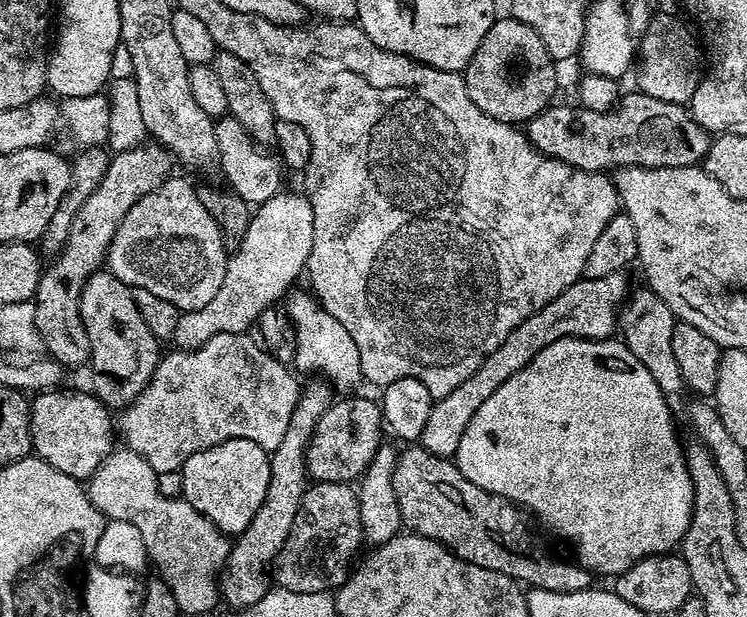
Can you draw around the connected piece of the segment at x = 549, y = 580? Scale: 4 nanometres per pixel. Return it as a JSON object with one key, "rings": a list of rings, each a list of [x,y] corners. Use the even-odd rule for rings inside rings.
{"rings":[[[423,446],[405,448],[394,466],[393,484],[403,527],[409,533],[444,544],[458,558],[498,570],[524,586],[562,594],[593,587],[594,576],[588,569],[571,559],[555,560],[544,549],[528,525],[529,517],[512,501],[474,486],[451,459],[430,454]]]}

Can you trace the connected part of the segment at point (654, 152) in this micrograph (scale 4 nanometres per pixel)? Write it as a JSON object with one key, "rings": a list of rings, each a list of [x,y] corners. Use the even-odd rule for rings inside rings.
{"rings":[[[639,90],[625,91],[616,107],[609,112],[586,110],[579,106],[556,107],[549,106],[528,121],[526,135],[543,156],[561,160],[578,170],[607,173],[617,168],[690,168],[699,165],[708,152],[710,133],[685,105],[662,102],[662,98],[650,98],[650,94]]]}

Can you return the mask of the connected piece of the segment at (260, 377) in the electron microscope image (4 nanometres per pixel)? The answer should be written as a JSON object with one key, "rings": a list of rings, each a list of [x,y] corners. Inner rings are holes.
{"rings":[[[242,332],[214,334],[200,348],[172,350],[169,356],[161,355],[160,364],[142,394],[119,413],[118,432],[128,443],[127,451],[147,460],[156,472],[179,472],[190,454],[218,446],[218,442],[230,438],[250,438],[250,442],[258,442],[262,450],[271,454],[278,442],[286,438],[286,426],[290,426],[290,414],[294,414],[302,384],[296,381],[297,373],[287,363],[277,360],[250,337]]]}

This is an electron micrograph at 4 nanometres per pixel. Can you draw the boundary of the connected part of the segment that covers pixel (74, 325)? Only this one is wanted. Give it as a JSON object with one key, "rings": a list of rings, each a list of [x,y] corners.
{"rings":[[[148,142],[141,147],[115,153],[109,159],[108,168],[102,174],[102,182],[98,182],[96,189],[89,194],[84,205],[74,214],[74,222],[70,222],[70,230],[64,247],[55,253],[53,260],[56,261],[49,268],[47,265],[41,271],[40,281],[36,287],[34,297],[36,306],[34,322],[38,326],[38,334],[40,335],[43,351],[51,359],[57,360],[65,369],[80,368],[83,364],[85,367],[92,358],[90,354],[90,338],[86,338],[86,330],[82,326],[82,318],[80,317],[82,286],[88,281],[89,276],[101,271],[108,255],[110,242],[114,238],[122,218],[130,210],[130,206],[134,206],[134,202],[138,202],[138,198],[150,194],[159,184],[164,183],[166,177],[171,173],[168,171],[171,170],[172,164],[174,165],[172,153],[155,142]]]}

